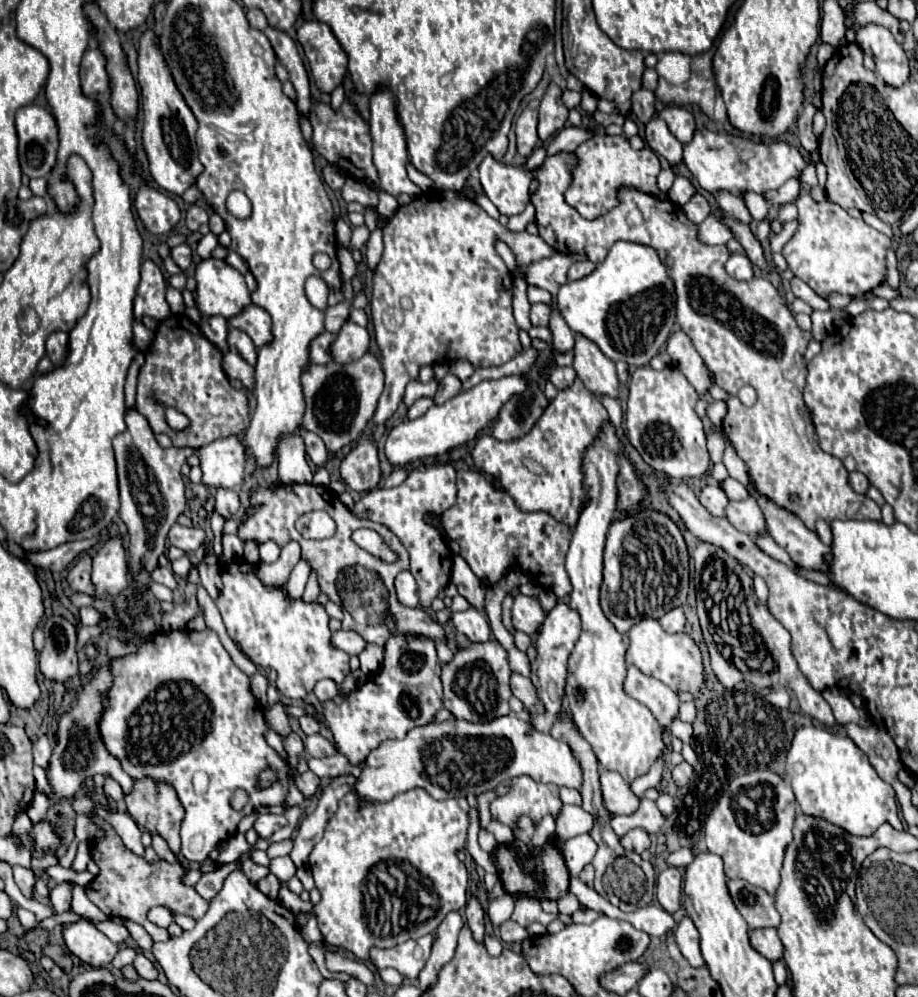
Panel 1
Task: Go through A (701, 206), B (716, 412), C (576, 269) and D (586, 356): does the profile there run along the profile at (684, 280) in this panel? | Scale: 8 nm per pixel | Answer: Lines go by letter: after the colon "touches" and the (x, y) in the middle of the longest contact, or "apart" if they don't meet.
A: touches (688, 217)
B: touches (725, 412)
C: touches (588, 259)
D: apart

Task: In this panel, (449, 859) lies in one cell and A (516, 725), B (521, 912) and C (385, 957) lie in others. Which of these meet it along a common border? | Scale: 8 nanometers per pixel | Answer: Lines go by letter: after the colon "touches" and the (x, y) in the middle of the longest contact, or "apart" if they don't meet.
A: touches (404, 792)
B: apart
C: touches (396, 945)

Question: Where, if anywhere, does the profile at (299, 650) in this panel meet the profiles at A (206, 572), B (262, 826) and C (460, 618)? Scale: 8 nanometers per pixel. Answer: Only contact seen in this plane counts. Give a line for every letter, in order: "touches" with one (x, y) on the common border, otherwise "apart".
A: touches (221, 582)
B: apart
C: apart

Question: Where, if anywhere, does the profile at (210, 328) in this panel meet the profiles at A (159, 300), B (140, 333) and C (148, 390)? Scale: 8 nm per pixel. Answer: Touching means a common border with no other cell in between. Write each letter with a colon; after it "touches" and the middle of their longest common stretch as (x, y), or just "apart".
A: apart
B: apart
C: touches (208, 339)

